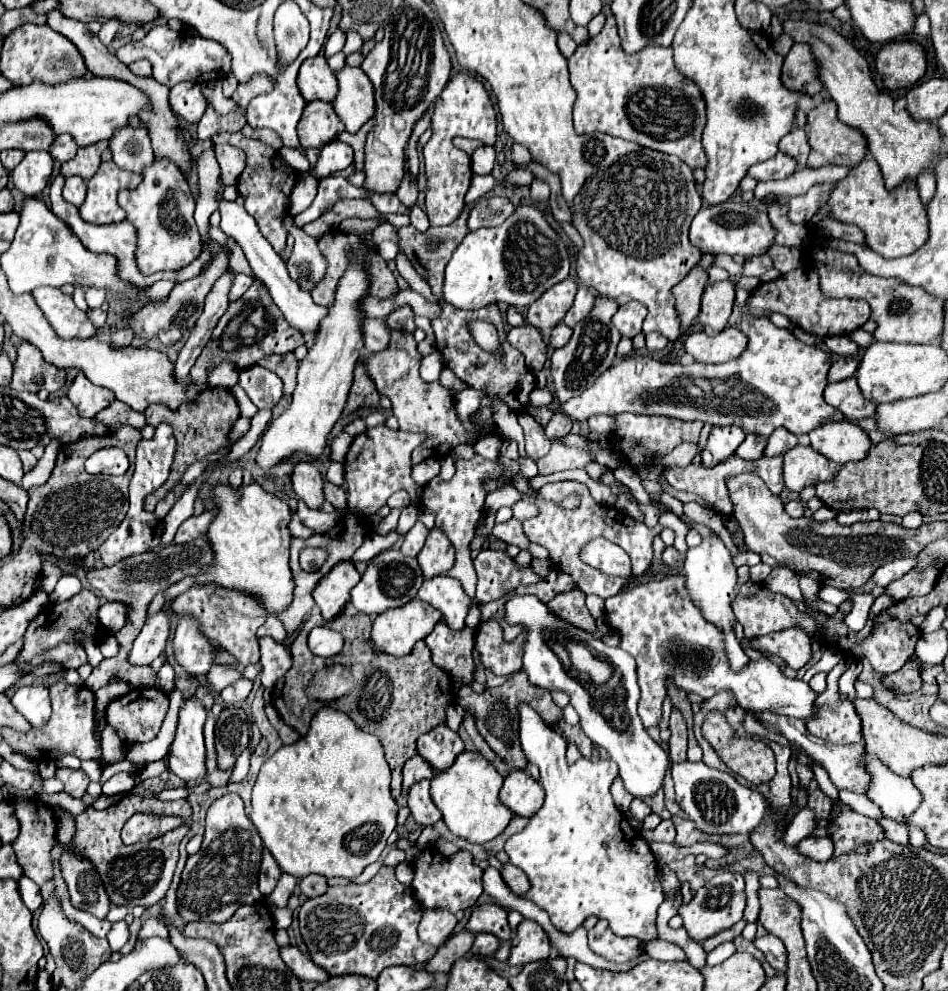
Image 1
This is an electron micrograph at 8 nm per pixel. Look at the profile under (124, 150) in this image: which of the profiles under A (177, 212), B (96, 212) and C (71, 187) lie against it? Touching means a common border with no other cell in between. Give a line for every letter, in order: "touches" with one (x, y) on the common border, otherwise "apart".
A: touches (148, 166)
B: touches (124, 169)
C: apart

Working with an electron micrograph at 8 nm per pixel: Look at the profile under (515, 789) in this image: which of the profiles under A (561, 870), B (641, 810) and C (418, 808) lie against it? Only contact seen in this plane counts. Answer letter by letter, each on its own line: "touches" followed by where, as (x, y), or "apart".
A: touches (543, 800)
B: apart
C: apart

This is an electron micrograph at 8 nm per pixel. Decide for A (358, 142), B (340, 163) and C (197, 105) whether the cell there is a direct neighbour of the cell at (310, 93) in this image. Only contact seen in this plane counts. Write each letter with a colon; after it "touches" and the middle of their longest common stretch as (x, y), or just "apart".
A: apart
B: apart
C: apart

